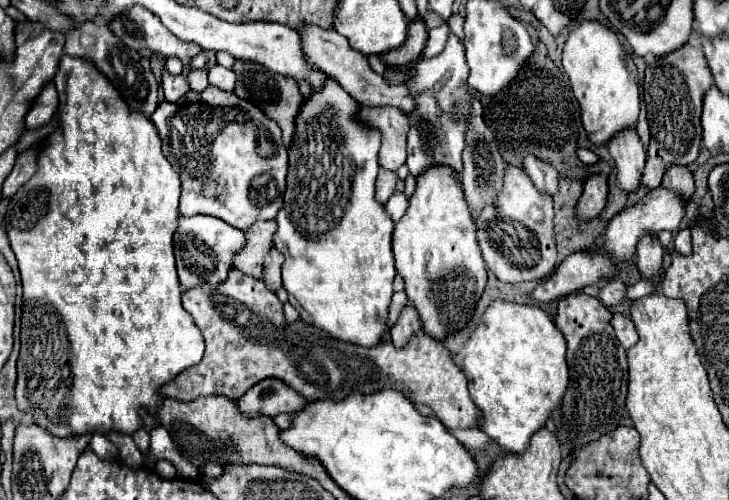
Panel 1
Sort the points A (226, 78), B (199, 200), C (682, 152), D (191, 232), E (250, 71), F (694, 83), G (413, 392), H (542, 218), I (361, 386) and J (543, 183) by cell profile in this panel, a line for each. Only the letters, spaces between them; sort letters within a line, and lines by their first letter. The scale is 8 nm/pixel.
A
B
C F
D
E
G I
H
J

